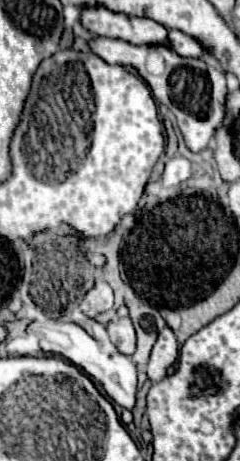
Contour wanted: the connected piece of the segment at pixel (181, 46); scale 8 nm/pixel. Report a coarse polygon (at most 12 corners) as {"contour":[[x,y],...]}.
{"contour":[[169,30],[167,40],[179,56],[203,58],[207,50],[179,30]]}

